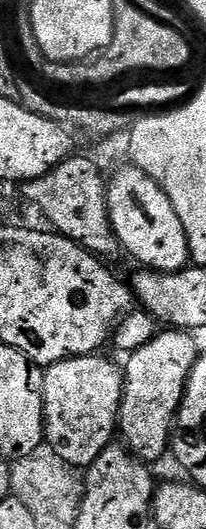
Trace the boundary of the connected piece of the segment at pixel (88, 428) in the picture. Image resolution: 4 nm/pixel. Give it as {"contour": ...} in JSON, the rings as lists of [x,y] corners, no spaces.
{"contour":[[[105,356],[68,358],[48,367],[43,374],[45,442],[67,464],[78,468],[88,468],[111,445],[119,430],[125,376],[118,363],[116,366],[111,359],[101,357]]]}

